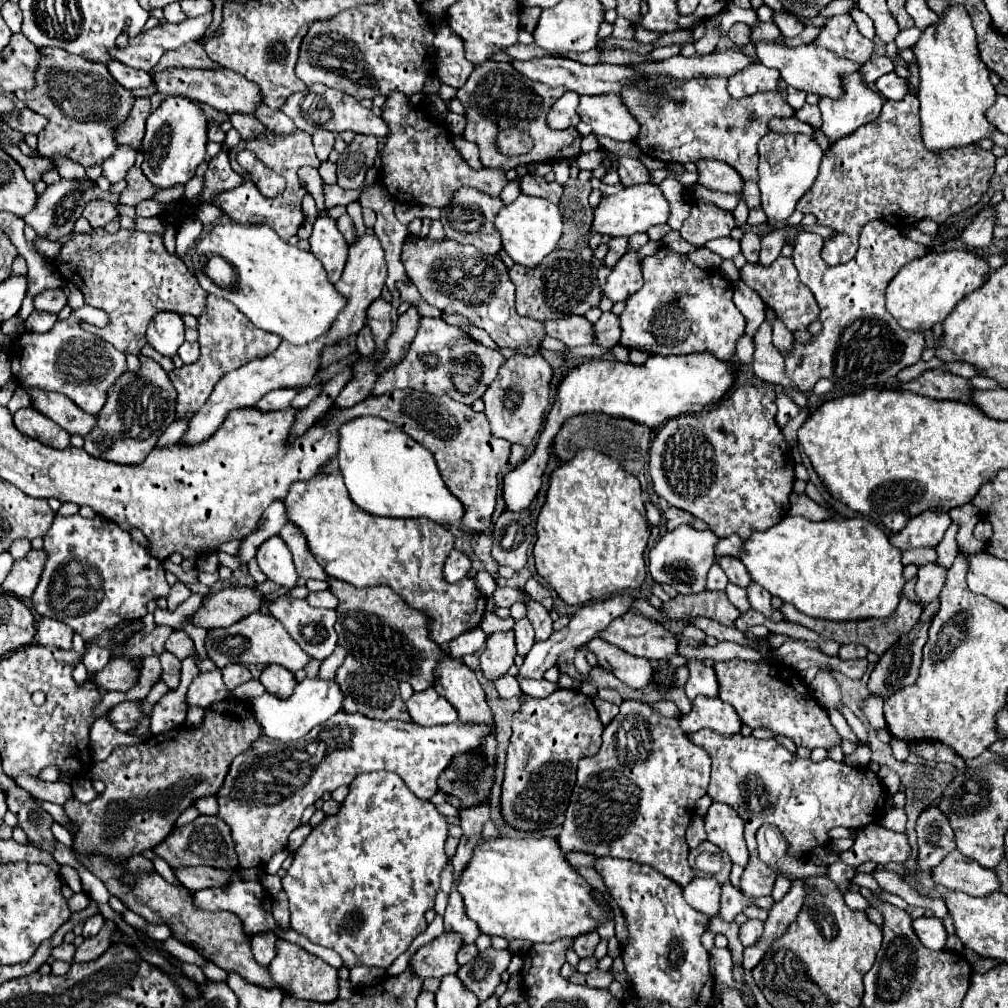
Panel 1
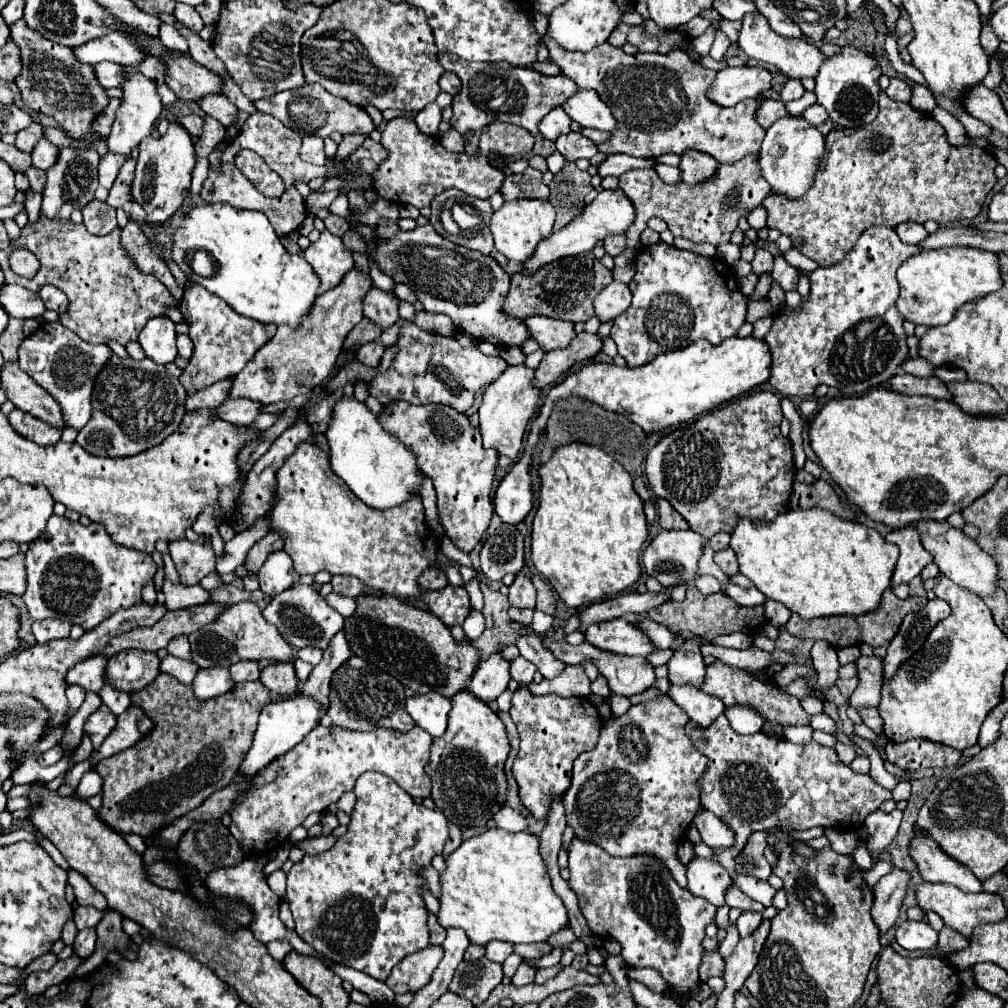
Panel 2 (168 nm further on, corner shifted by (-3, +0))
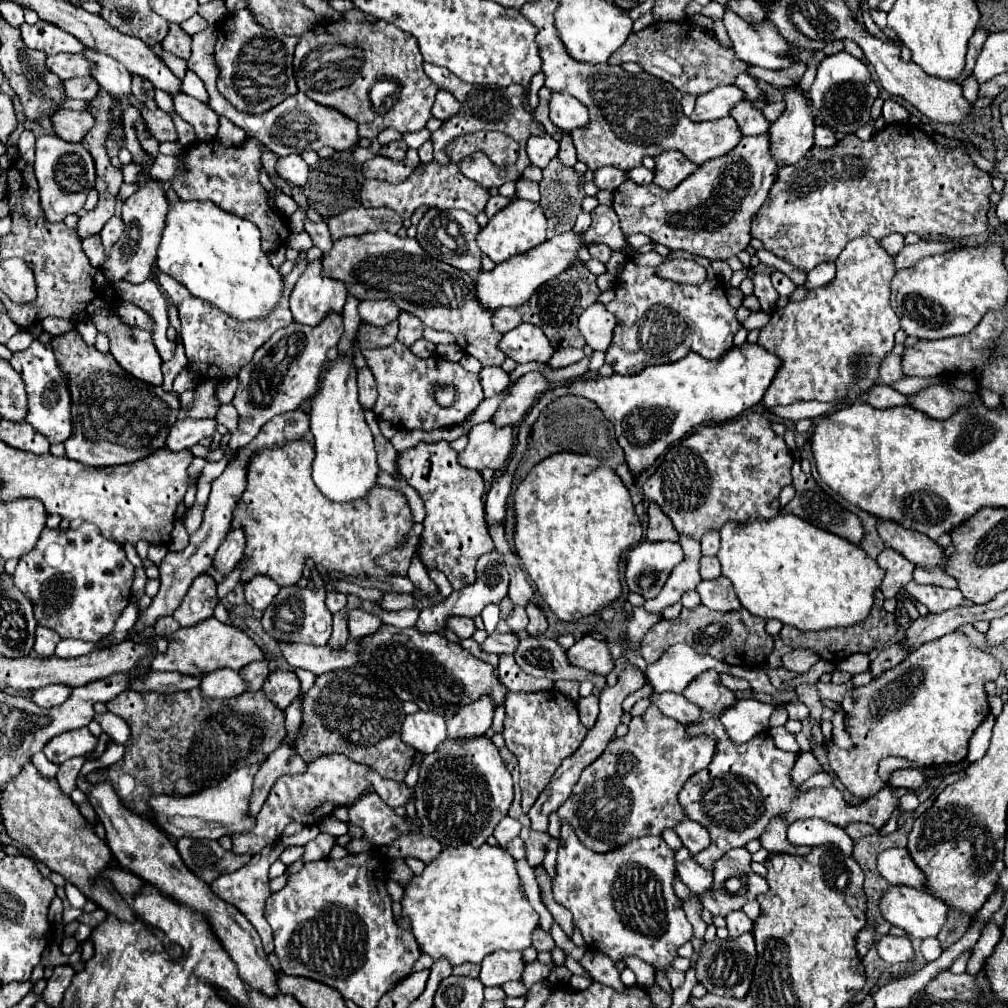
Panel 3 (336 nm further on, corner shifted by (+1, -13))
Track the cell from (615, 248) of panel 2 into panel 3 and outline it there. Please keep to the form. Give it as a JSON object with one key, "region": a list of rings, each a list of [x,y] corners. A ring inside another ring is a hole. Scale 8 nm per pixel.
{"region":[[[590,244],[588,250],[590,250],[590,254],[592,254],[594,258],[598,258],[600,262],[608,262],[608,258],[610,258],[610,254],[612,254],[612,250],[610,250],[606,244]]]}

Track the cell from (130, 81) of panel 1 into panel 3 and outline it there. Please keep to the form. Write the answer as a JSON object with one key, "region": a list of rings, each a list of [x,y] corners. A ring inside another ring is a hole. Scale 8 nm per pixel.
{"region":[[[70,78],[62,82],[66,98],[78,98],[78,100],[90,100],[94,94],[98,94],[100,86],[94,82],[94,78]]]}

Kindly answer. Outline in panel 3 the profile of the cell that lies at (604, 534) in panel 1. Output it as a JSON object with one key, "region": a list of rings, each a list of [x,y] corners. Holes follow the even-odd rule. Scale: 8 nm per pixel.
{"region":[[[558,452],[558,454],[552,454],[548,458],[544,458],[542,462],[538,462],[530,472],[528,476],[518,484],[516,492],[514,492],[514,502],[512,502],[512,508],[514,508],[514,548],[516,548],[516,554],[520,556],[522,564],[524,564],[524,570],[530,574],[532,582],[536,584],[538,588],[538,594],[542,596],[542,600],[550,606],[550,610],[560,618],[560,620],[580,620],[584,616],[590,616],[594,614],[596,610],[608,606],[612,600],[616,600],[620,594],[622,594],[622,584],[620,584],[620,576],[618,576],[618,560],[620,556],[636,546],[640,540],[642,540],[642,526],[640,526],[640,518],[636,516],[634,512],[634,504],[632,504],[632,498],[630,498],[630,492],[626,490],[626,486],[622,484],[620,476],[606,464],[602,464],[600,460],[596,460],[594,456],[590,454],[572,454],[572,452]]]}

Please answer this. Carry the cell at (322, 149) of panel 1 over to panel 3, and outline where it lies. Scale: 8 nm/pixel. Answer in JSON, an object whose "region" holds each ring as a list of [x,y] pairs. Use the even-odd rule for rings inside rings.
{"region":[[[290,154],[276,162],[276,174],[290,186],[304,186],[308,180],[308,172],[308,164],[298,154]]]}

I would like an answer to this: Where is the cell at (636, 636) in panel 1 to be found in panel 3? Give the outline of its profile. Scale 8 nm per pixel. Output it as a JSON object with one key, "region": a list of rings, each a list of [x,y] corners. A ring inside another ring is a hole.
{"region":[[[590,634],[578,638],[576,644],[566,650],[566,656],[572,666],[584,668],[600,676],[608,676],[608,672],[612,672],[614,668],[608,644],[600,638],[592,638]]]}

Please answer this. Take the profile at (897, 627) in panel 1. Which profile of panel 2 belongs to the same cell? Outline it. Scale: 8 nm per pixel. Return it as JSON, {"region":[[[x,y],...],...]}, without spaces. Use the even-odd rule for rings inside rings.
{"region":[[[888,589],[884,595],[882,595],[882,603],[880,603],[880,609],[872,611],[872,613],[864,613],[864,615],[858,615],[858,617],[850,617],[850,615],[840,615],[840,617],[820,617],[820,619],[802,619],[798,613],[792,613],[790,621],[784,625],[784,629],[798,637],[798,639],[812,639],[812,641],[818,641],[818,639],[824,639],[828,641],[832,647],[848,647],[848,645],[860,645],[860,643],[868,643],[870,647],[882,647],[882,645],[888,645],[890,639],[894,639],[894,635],[898,633],[900,625],[902,625],[902,619],[908,615],[908,613],[914,613],[914,611],[920,611],[926,607],[926,599],[922,597],[908,597],[908,599],[898,599],[892,589]]]}

